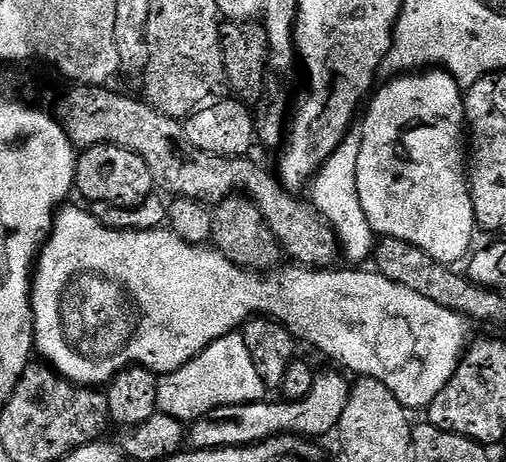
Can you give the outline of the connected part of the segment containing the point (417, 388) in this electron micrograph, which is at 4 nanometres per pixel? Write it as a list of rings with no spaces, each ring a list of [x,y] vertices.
[[[67,205],[57,211],[54,227],[48,231],[48,237],[41,247],[36,259],[36,269],[32,278],[32,301],[34,304],[34,344],[37,353],[43,354],[45,361],[53,366],[59,374],[64,375],[70,382],[77,382],[79,386],[91,388],[102,388],[111,383],[122,370],[133,366],[153,370],[158,376],[171,374],[184,364],[188,364],[200,351],[208,348],[216,340],[224,335],[245,327],[246,323],[255,316],[265,316],[283,323],[287,330],[294,335],[295,339],[303,343],[311,342],[322,354],[335,358],[339,367],[345,368],[351,375],[364,378],[375,378],[385,384],[400,400],[400,404],[411,411],[429,407],[437,394],[452,380],[462,355],[468,345],[466,338],[467,319],[455,311],[442,308],[434,304],[424,296],[409,291],[392,280],[386,279],[384,275],[370,268],[346,268],[350,270],[338,270],[339,268],[315,268],[312,266],[300,266],[297,264],[279,265],[261,274],[253,270],[246,270],[236,263],[230,262],[218,250],[206,244],[195,244],[186,242],[179,234],[169,228],[156,230],[114,230],[111,226],[105,226],[98,221],[89,209],[77,210],[76,207]]]

